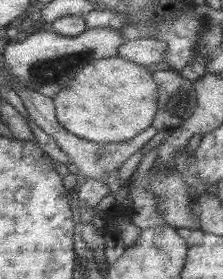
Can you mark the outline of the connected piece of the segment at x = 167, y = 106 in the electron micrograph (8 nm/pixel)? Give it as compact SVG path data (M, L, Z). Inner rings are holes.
M160 70L151 74L159 93L157 112L151 125L163 131L176 128L196 109L193 85L174 70Z

